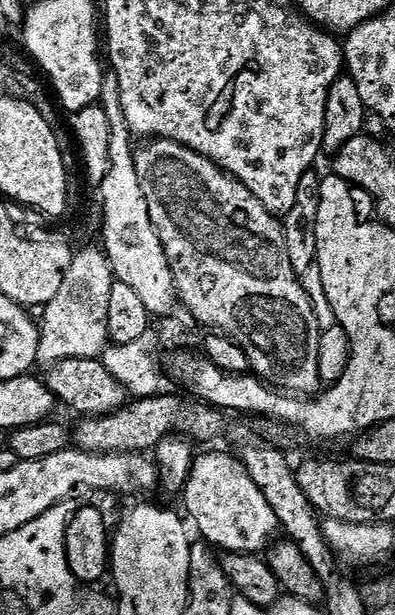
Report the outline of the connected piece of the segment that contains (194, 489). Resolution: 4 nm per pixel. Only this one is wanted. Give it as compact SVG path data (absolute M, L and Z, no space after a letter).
M200 453L195 458L192 470L189 473L188 482L185 483L182 492L184 499L183 512L192 516L196 529L201 533L207 544L224 553L250 553L260 555L273 544L272 536L278 533L280 521L274 515L273 508L266 503L266 498L258 489L257 484L247 473L247 467L239 456L231 457L228 453Z

